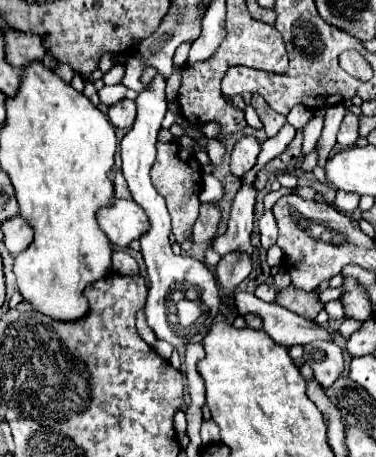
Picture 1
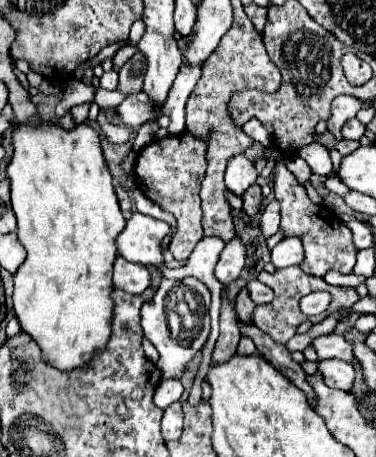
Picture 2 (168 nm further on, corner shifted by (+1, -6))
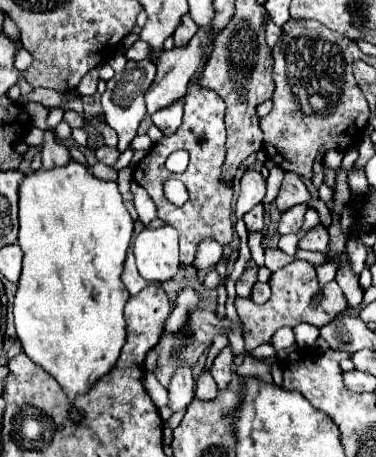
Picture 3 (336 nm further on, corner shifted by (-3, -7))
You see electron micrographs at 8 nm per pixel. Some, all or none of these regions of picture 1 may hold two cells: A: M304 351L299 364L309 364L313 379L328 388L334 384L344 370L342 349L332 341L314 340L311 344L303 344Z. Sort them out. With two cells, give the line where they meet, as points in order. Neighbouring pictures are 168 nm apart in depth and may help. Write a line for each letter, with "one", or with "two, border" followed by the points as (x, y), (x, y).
A: one

